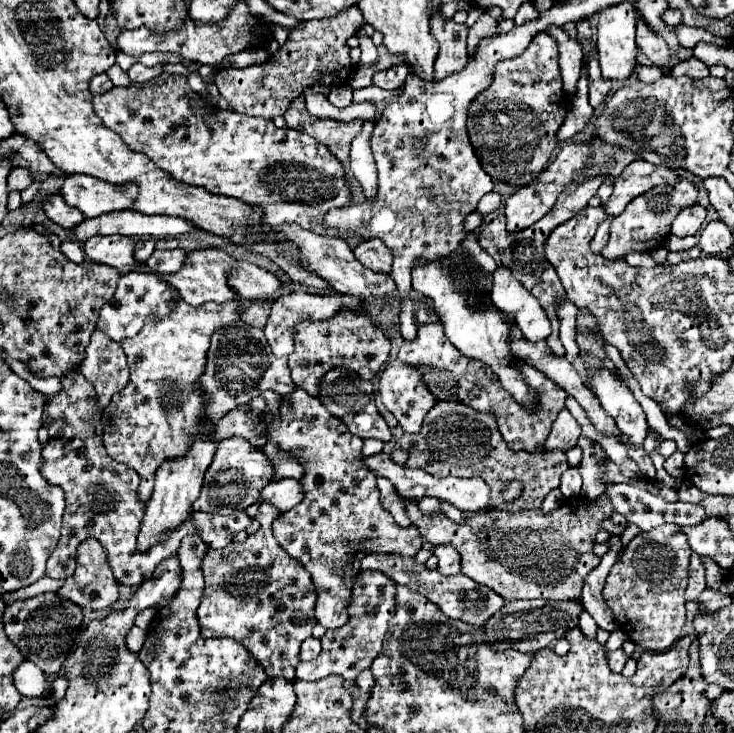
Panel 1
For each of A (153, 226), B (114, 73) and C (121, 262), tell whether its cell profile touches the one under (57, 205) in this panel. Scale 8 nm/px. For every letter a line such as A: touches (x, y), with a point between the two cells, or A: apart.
A: touches (76, 224)
B: apart
C: apart

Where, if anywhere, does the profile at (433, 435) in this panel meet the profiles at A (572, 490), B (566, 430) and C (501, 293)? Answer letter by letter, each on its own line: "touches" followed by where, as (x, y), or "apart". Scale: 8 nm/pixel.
A: touches (561, 475)
B: touches (553, 450)
C: apart

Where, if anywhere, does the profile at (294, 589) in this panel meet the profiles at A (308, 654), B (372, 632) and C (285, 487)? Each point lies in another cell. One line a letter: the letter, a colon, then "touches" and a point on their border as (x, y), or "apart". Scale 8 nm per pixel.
A: touches (300, 647)
B: touches (295, 670)
C: touches (272, 506)

